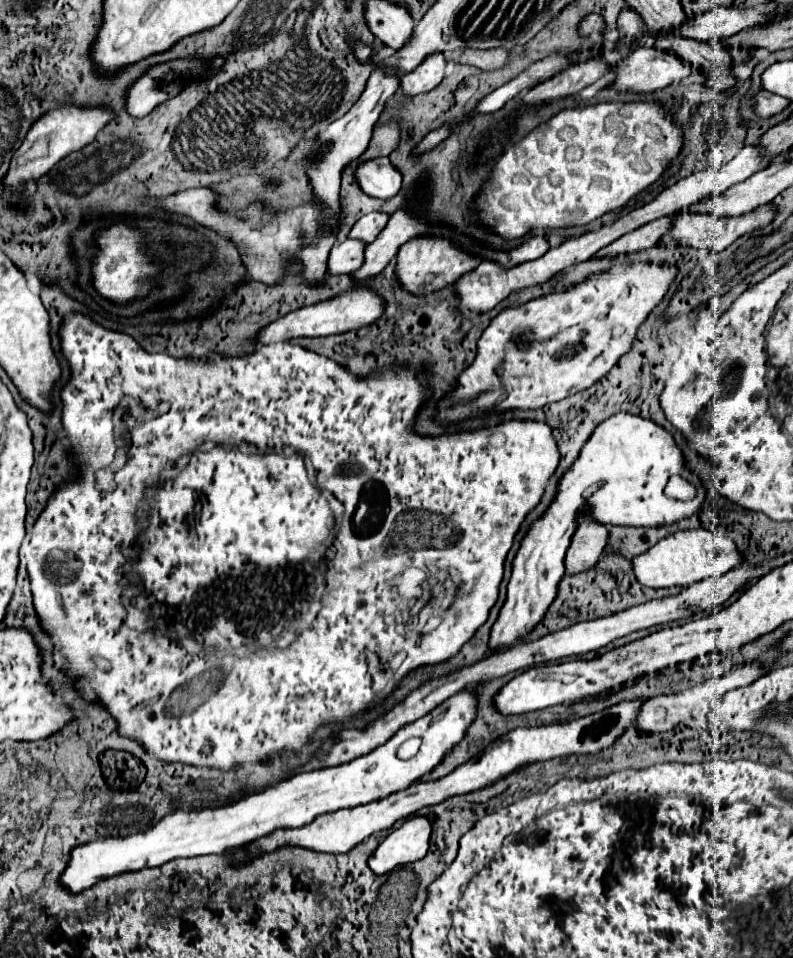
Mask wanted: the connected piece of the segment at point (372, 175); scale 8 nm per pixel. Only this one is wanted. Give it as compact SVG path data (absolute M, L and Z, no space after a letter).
M376 157L370 161L364 161L354 171L358 187L376 199L390 199L394 197L402 187L402 175L392 167L388 157Z

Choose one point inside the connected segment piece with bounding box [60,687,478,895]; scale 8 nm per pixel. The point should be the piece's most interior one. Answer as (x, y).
(295, 802)

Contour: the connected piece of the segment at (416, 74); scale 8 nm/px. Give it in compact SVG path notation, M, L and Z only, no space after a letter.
M442 53L428 57L422 65L418 65L410 75L400 75L400 93L402 95L420 95L434 89L446 73L446 61Z

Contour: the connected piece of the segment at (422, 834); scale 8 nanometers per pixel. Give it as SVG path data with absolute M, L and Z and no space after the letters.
M424 817L408 819L400 829L394 829L372 853L368 867L376 875L390 873L392 869L418 861L428 853L430 823Z

